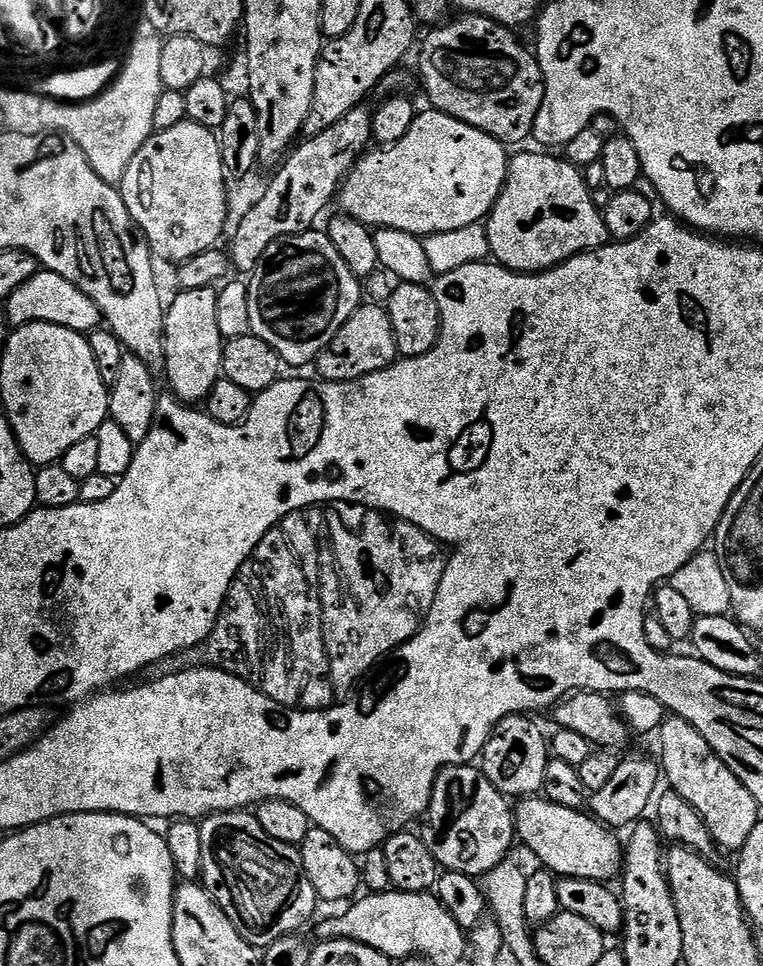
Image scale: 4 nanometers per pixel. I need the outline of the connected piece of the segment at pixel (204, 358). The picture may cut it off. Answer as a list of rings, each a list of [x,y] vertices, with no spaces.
[[[215,287],[177,291],[177,296],[170,300],[164,314],[164,366],[168,372],[168,384],[171,395],[189,406],[200,406],[207,401],[210,390],[222,379],[224,371],[225,338],[218,330],[218,292]]]

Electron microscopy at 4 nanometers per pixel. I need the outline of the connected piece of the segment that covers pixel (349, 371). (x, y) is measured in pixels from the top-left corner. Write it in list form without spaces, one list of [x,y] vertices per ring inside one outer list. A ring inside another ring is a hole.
[[[361,303],[356,313],[338,330],[334,342],[326,346],[326,350],[314,361],[319,379],[333,384],[344,384],[348,380],[361,380],[363,376],[369,376],[380,372],[395,364],[398,359],[396,351],[396,339],[394,338],[394,326],[390,322],[390,314],[387,307],[376,304]]]

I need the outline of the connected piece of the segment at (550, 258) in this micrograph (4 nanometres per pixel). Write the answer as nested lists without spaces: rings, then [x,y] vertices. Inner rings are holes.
[[[535,151],[511,157],[508,181],[486,217],[491,259],[521,274],[547,272],[610,240],[604,213],[584,181],[585,173],[567,158],[559,160],[559,155]]]

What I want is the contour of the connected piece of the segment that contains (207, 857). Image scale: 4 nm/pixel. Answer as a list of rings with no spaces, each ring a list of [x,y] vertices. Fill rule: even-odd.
[[[248,810],[217,812],[211,816],[205,816],[200,824],[200,829],[202,830],[202,883],[207,888],[208,893],[216,899],[218,906],[222,906],[226,918],[230,918],[230,922],[234,922],[238,934],[242,934],[242,938],[246,938],[246,942],[250,942],[257,950],[263,950],[270,947],[274,942],[278,942],[284,936],[299,933],[301,931],[300,927],[315,914],[316,904],[318,905],[318,897],[314,886],[310,886],[310,878],[306,878],[306,870],[300,857],[299,847],[295,844],[277,842],[276,839],[270,838],[270,834],[266,834],[266,830],[262,830],[262,826],[258,826],[256,815]]]

